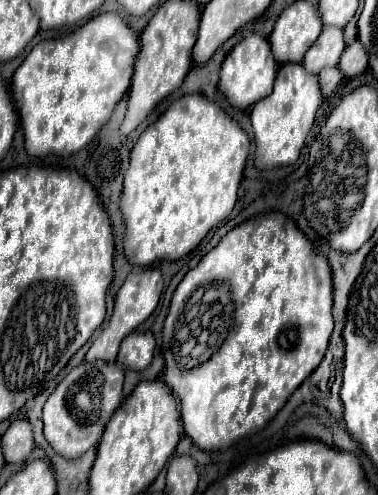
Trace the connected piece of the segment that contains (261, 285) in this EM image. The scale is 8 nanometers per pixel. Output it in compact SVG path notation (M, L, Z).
M267 212L255 218L249 218L247 222L239 224L237 228L229 230L219 244L207 252L201 262L185 274L185 278L179 282L169 314L165 318L163 326L163 356L165 356L165 384L173 390L173 394L181 400L181 420L185 434L199 446L201 450L225 450L231 446L233 440L245 436L251 430L263 428L287 402L287 398L301 386L301 382L321 364L327 346L329 336L333 332L333 280L331 280L331 268L327 264L327 258L323 254L317 254L313 244L307 240L307 236L297 228L297 224L287 218L281 212Z

